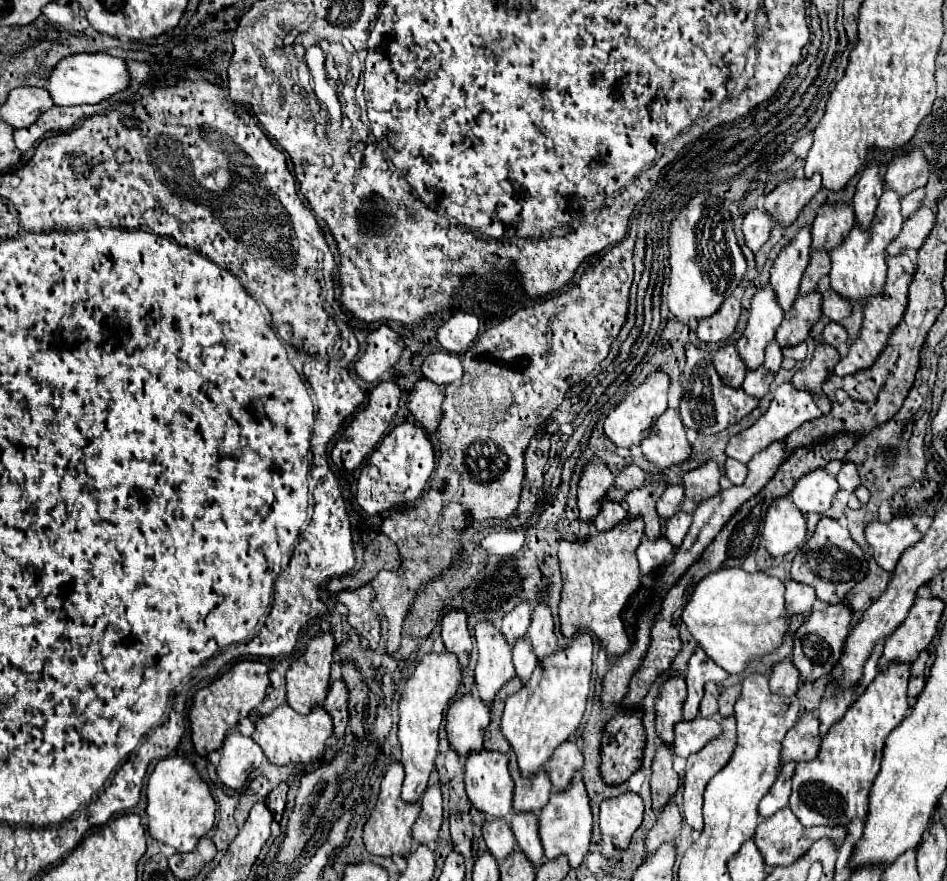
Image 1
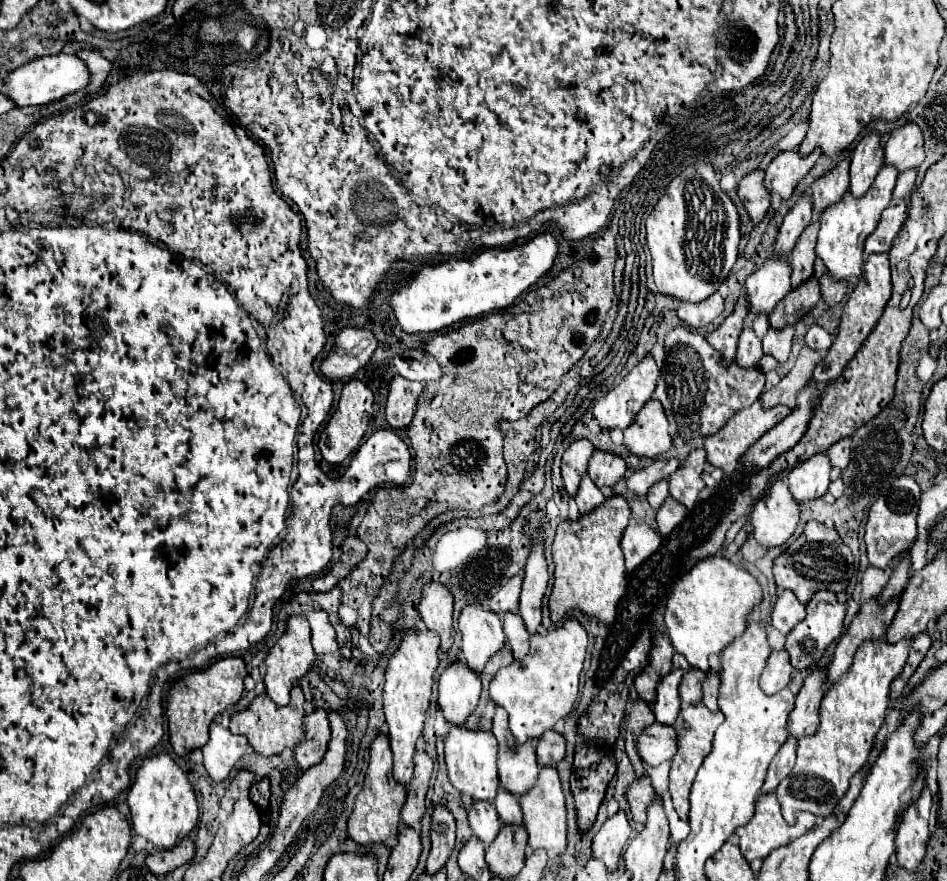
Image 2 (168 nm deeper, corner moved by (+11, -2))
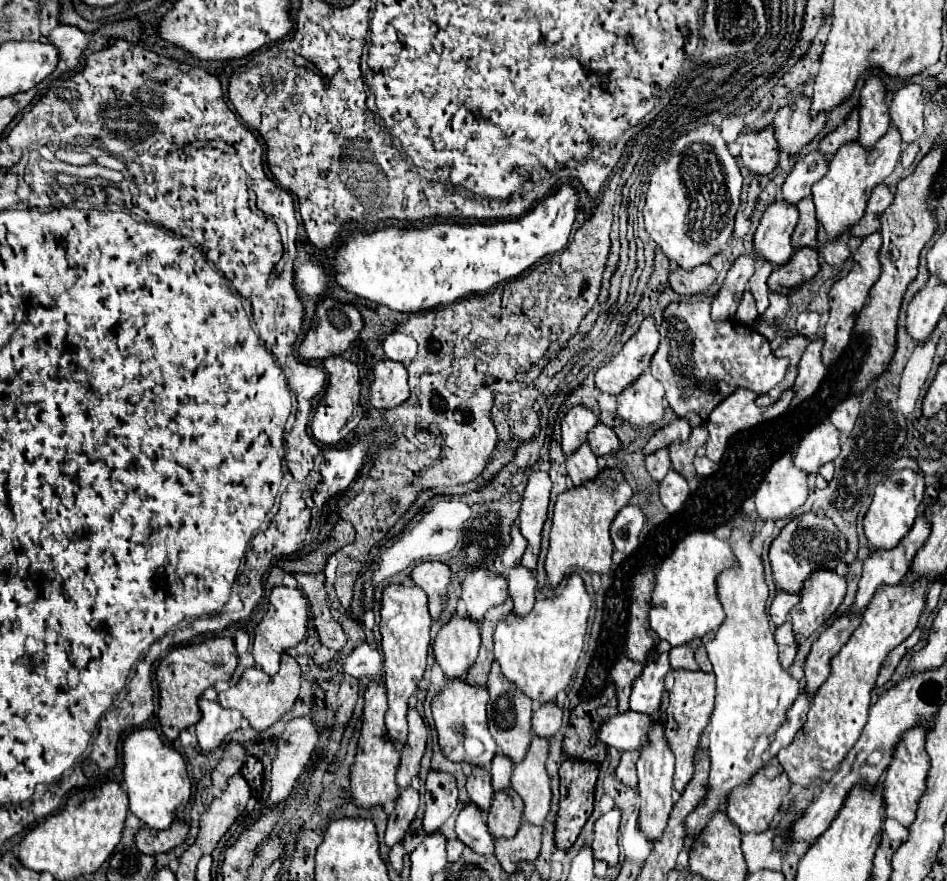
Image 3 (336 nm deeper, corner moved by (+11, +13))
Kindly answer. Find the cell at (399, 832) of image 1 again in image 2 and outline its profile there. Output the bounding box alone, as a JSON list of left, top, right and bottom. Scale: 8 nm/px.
[348,732,406,844]

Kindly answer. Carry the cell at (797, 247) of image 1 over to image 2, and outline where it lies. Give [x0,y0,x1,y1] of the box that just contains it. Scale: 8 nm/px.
[774,194,814,256]

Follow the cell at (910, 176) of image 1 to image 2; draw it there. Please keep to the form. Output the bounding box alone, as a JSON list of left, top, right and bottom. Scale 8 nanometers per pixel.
[884,122,924,172]

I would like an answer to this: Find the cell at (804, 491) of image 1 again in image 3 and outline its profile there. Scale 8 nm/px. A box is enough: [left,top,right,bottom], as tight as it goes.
[794,419,840,475]

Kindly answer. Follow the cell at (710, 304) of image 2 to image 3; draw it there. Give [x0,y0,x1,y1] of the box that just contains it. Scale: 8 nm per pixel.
[670,265,716,297]

